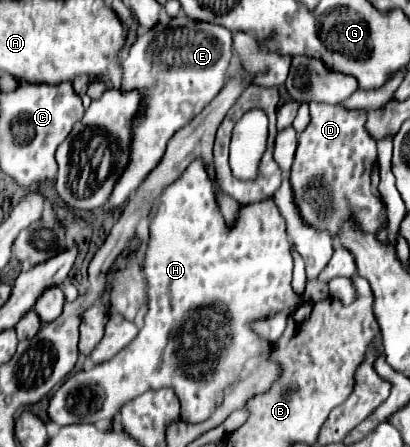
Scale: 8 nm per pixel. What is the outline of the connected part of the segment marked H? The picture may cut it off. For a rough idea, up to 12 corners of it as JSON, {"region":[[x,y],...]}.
{"region":[[202,160],[164,190],[148,312],[50,400],[108,422],[164,386],[184,422],[302,304],[274,200],[228,226]]}

